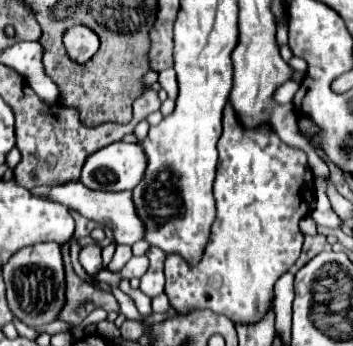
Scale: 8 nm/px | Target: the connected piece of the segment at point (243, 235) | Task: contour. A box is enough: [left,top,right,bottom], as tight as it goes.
[165,105,315,325]

